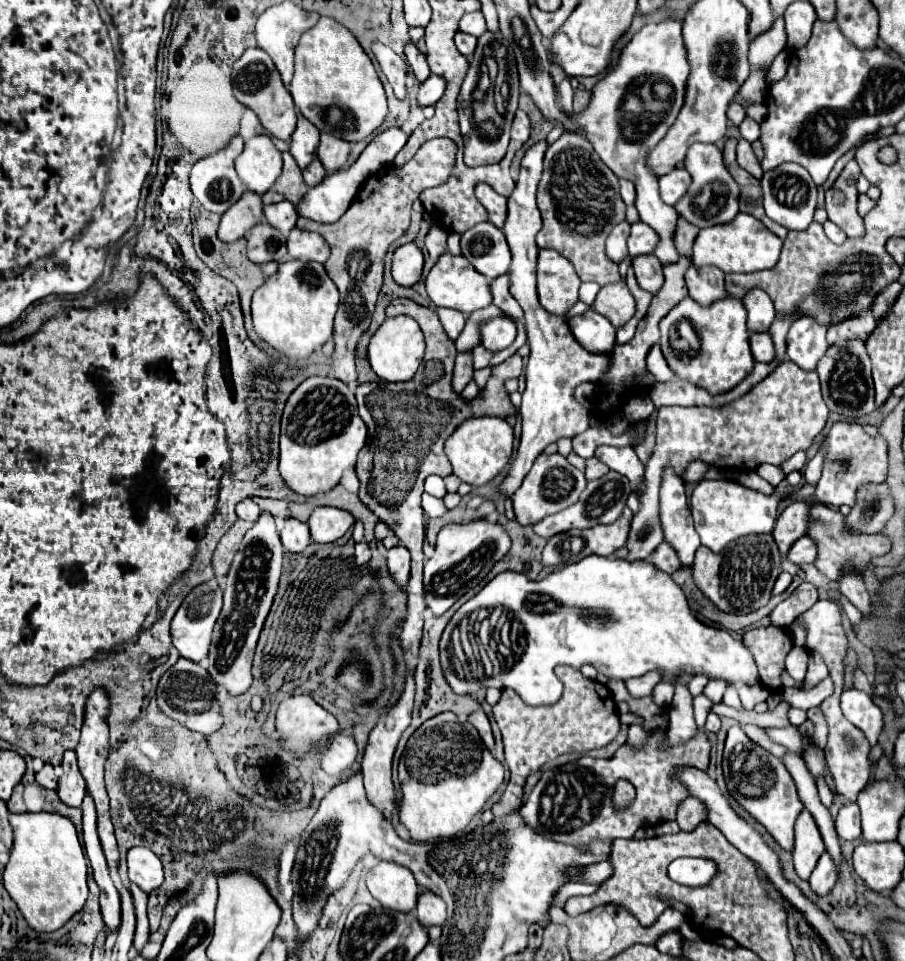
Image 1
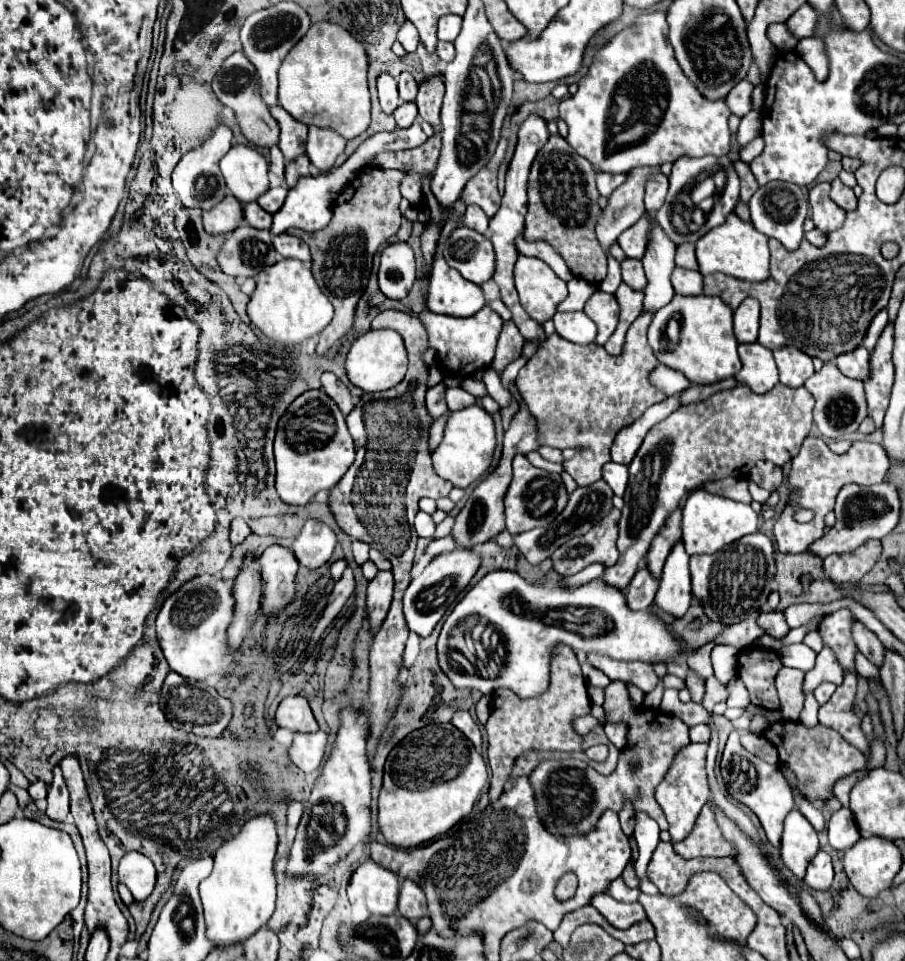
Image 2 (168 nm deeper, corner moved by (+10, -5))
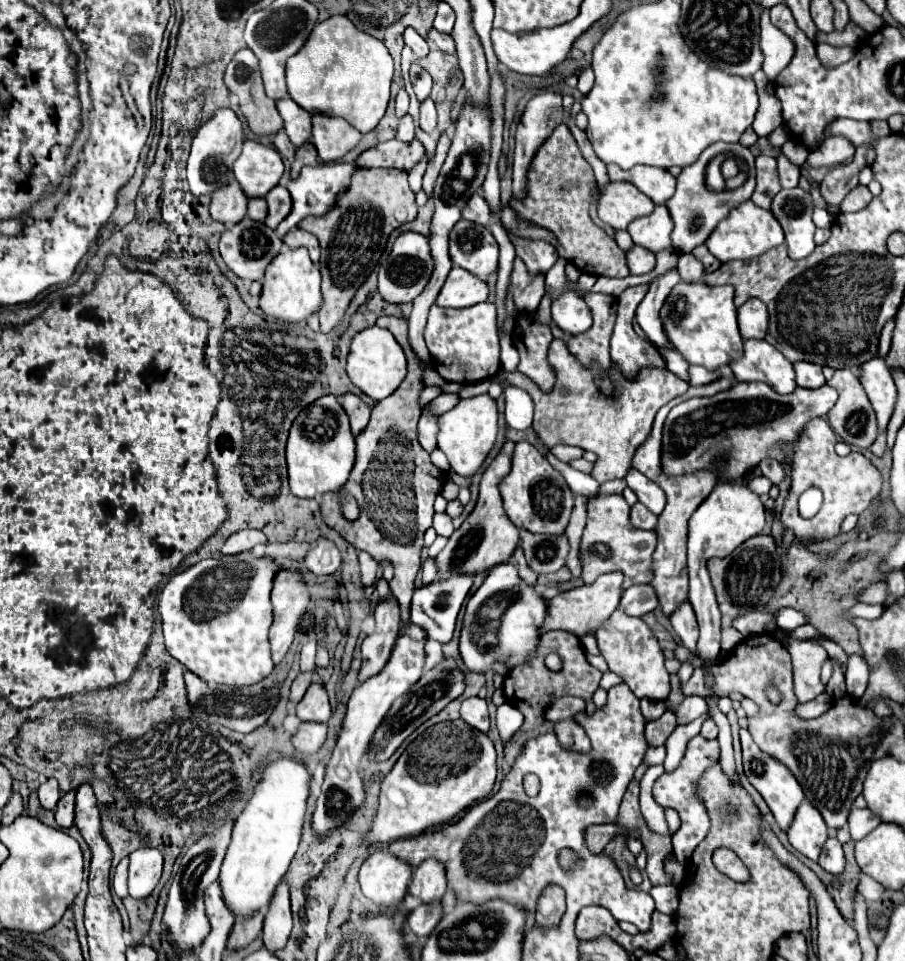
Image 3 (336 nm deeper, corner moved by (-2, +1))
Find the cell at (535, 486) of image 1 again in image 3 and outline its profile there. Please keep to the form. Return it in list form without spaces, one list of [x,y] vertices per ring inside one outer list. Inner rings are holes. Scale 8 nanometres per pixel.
[[[518,442],[512,458],[512,470],[502,480],[500,492],[504,498],[504,510],[510,520],[530,532],[562,534],[568,526],[570,512],[574,508],[574,494],[568,488],[562,474],[528,442]]]

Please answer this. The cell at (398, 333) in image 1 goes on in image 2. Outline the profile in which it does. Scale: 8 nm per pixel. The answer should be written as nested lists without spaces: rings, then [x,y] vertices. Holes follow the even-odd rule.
[[[368,330],[366,334],[358,336],[352,346],[350,352],[346,356],[346,374],[348,380],[362,388],[364,392],[382,392],[388,388],[394,388],[406,374],[406,348],[404,348],[404,340],[398,332],[394,330]]]

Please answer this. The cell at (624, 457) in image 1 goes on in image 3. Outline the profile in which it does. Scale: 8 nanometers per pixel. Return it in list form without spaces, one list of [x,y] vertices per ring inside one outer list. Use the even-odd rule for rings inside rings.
[[[630,468],[630,470],[626,472],[624,480],[626,480],[628,488],[634,490],[634,494],[638,496],[638,500],[640,500],[644,506],[648,506],[652,512],[660,514],[660,512],[664,510],[664,504],[666,504],[664,500],[666,500],[666,496],[664,496],[664,490],[662,490],[656,482],[648,480],[648,478],[646,478],[642,472],[638,472],[636,468]]]

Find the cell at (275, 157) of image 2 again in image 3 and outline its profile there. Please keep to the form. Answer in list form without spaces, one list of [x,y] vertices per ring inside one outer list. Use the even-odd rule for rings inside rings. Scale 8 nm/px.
[[[280,130],[280,132],[274,136],[274,146],[276,146],[276,150],[278,150],[284,158],[288,158],[288,162],[294,160],[296,148],[294,148],[292,142],[286,138],[286,132],[284,132],[284,130]]]

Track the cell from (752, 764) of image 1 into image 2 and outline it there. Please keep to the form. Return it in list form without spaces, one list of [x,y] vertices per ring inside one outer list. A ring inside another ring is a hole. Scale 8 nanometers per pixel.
[[[732,732],[726,748],[724,748],[724,756],[722,756],[722,778],[726,782],[728,792],[742,804],[746,804],[762,822],[762,828],[768,836],[768,842],[778,848],[780,846],[780,836],[782,836],[782,822],[786,818],[786,814],[792,810],[794,806],[794,794],[790,784],[786,782],[784,774],[780,772],[778,766],[770,766],[764,760],[760,760],[758,756],[750,754],[738,738],[738,732]]]

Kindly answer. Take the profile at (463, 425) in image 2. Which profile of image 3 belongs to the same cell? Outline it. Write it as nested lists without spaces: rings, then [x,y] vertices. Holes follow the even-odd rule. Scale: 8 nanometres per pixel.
[[[480,394],[468,400],[462,400],[452,410],[440,416],[440,432],[438,432],[438,448],[446,454],[450,462],[450,470],[458,476],[474,476],[478,468],[484,464],[488,452],[492,450],[498,434],[498,408],[496,400],[488,394]]]

